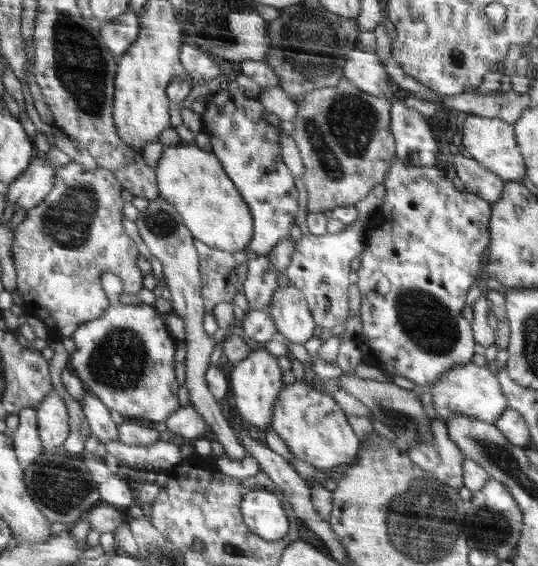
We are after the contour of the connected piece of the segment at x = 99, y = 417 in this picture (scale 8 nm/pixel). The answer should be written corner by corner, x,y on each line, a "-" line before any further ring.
87,390
83,395
81,406
85,418
91,427
91,436
97,437
104,443
118,440
118,426
111,419
109,409
98,396

